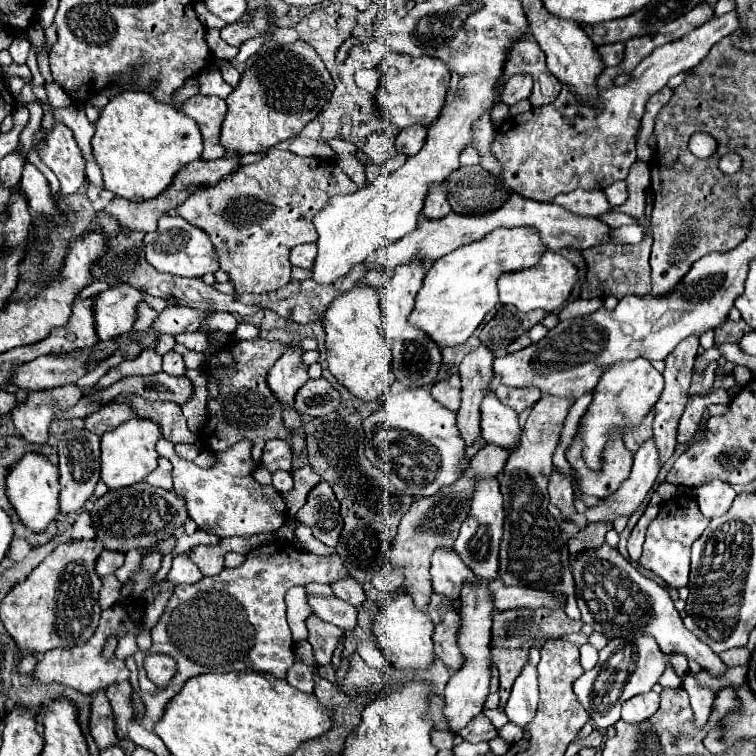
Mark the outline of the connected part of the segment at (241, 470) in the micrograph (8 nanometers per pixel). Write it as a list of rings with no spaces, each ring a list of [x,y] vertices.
[[[160,437],[156,443],[158,455],[164,455],[174,465],[174,487],[176,493],[186,493],[186,507],[190,517],[196,521],[198,529],[224,537],[248,537],[252,533],[268,533],[276,531],[284,525],[284,501],[282,495],[272,485],[260,485],[252,473],[256,469],[256,463],[250,455],[252,443],[250,439],[242,439],[234,443],[226,451],[218,451],[216,463],[208,469],[200,469],[192,461],[184,461],[174,453],[174,445]]]

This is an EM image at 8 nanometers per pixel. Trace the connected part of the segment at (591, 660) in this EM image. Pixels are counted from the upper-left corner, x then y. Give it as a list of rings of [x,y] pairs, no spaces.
[[[590,643],[582,645],[582,667],[588,671],[596,665],[596,661],[598,661],[598,651]]]

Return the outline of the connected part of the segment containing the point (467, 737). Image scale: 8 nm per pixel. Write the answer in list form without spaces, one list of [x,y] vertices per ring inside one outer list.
[[[484,715],[474,717],[462,731],[460,731],[462,739],[468,743],[480,743],[480,741],[490,741],[494,737],[498,737],[498,729],[490,723],[490,719],[486,719]]]

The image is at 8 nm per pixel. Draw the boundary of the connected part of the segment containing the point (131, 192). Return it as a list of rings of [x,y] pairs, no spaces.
[[[126,89],[110,99],[96,121],[94,159],[102,169],[104,189],[130,201],[146,201],[166,191],[176,173],[202,153],[202,135],[194,119],[172,105],[162,105],[146,91]]]

